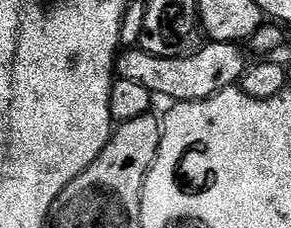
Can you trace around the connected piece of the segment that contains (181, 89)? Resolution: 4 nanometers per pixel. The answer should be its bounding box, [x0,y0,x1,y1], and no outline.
[116,42,247,103]

